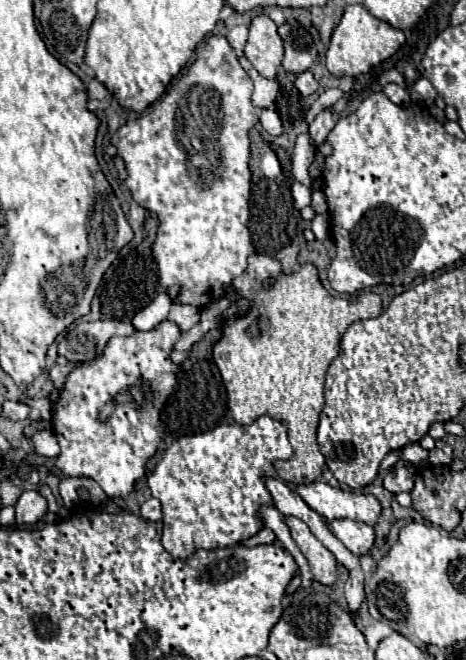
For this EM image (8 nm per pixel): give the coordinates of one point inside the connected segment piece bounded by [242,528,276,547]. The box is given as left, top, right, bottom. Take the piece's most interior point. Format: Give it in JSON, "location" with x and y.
{"location":[265,536]}

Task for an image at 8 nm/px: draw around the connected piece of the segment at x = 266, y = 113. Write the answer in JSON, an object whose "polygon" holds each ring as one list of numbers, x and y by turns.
{"polygon":[[262,110,260,112,260,124,272,136,280,136,282,134,282,122,280,122,278,114,272,112,272,110]]}

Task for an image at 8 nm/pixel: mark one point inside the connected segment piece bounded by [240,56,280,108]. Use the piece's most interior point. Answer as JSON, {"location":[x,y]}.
{"location":[265,91]}

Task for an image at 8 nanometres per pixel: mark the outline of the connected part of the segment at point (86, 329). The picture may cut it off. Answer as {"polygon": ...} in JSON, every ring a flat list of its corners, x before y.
{"polygon":[[96,320,96,322,76,322,68,328,58,344,58,354,70,362,92,360,104,350,106,342,114,336,130,336,136,328,130,322,120,320]]}

